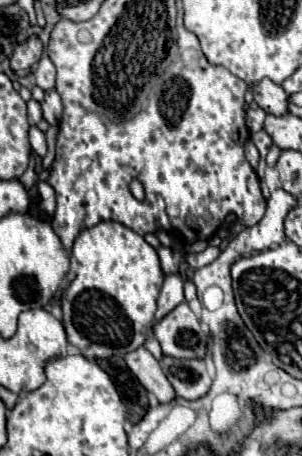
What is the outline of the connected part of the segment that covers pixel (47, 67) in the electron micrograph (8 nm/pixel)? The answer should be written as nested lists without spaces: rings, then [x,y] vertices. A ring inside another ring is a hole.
[[[47,54],[41,56],[41,60],[35,66],[35,82],[37,86],[41,86],[43,90],[51,90],[55,88],[55,66],[49,60]]]

